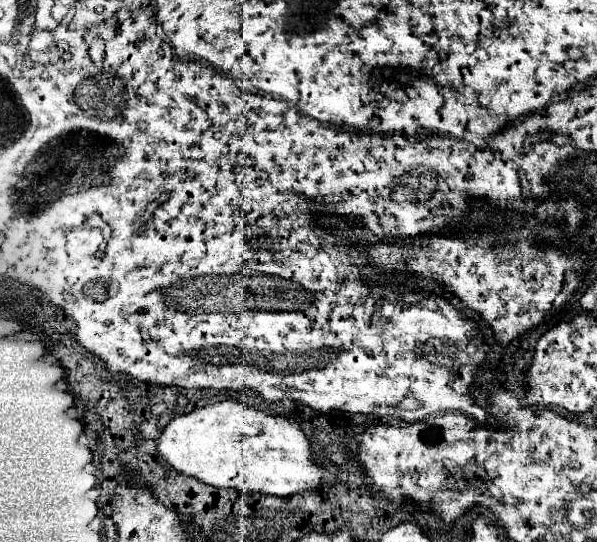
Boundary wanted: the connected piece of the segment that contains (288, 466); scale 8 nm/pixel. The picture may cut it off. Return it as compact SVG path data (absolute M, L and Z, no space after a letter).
M222 400L170 420L158 438L158 452L178 472L216 488L292 496L320 488L326 468L314 460L312 444L292 418L272 416L238 400Z

